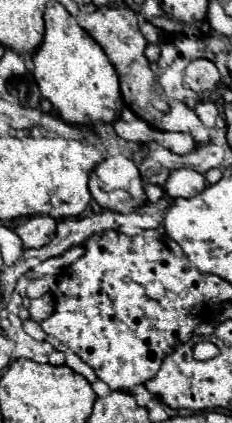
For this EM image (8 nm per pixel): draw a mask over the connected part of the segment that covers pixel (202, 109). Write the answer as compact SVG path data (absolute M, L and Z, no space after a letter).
M206 100L206 102L200 102L196 108L194 108L194 112L198 114L198 118L204 122L204 126L208 126L208 128L212 128L214 124L216 124L216 106L214 106L214 102L210 102L210 100Z

